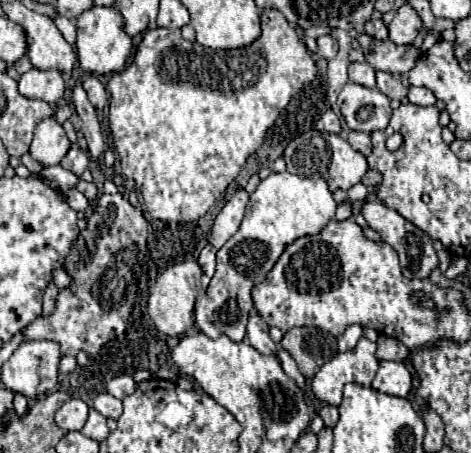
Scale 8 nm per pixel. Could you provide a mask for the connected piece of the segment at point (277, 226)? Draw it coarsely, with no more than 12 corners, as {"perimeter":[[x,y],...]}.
{"perimeter":[[270,173],[216,255],[208,337],[242,341],[282,251],[320,233],[336,201],[324,179]]}

